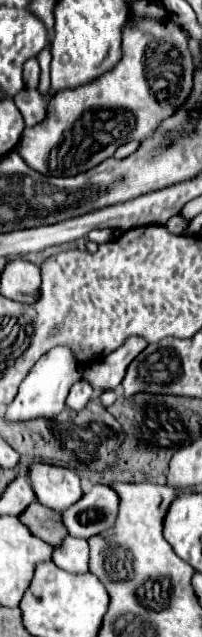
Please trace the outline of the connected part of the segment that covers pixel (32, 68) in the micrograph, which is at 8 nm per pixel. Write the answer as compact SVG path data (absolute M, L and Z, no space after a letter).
M36 57L28 60L23 66L23 79L26 87L36 88L40 78L40 66L36 62Z

